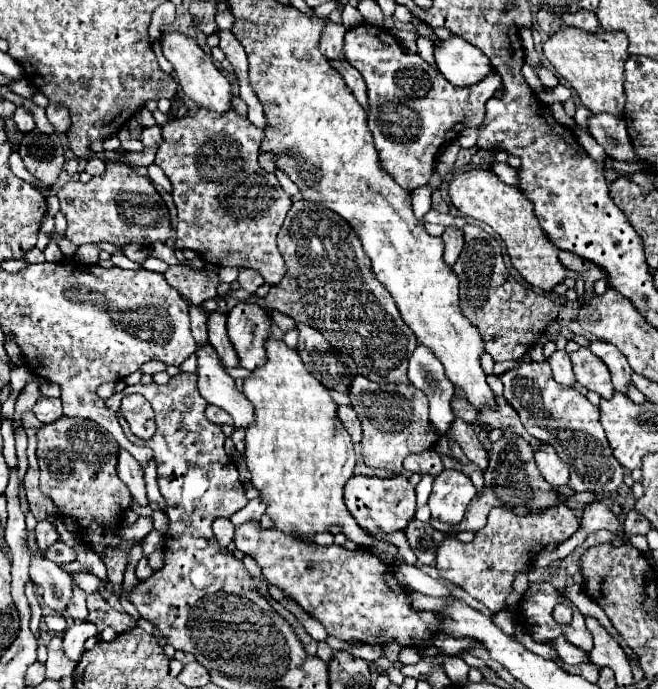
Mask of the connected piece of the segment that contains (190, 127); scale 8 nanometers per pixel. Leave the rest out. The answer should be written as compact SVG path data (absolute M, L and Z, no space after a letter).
M201 107L195 117L183 117L165 123L161 127L161 133L163 145L157 151L155 163L163 169L173 185L171 197L179 215L175 229L177 251L191 249L205 263L219 267L231 265L255 269L269 285L277 285L285 275L285 261L275 245L275 237L291 207L291 199L277 185L275 175L263 171L257 161L263 131L257 129L247 117L237 115L233 109L227 113L211 113L209 109Z

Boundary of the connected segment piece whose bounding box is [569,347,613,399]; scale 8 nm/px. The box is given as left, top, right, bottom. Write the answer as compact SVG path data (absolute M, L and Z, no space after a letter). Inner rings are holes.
M579 347L569 357L579 385L599 393L603 399L609 399L613 395L609 369L607 365L603 365L603 361L599 361L599 357L595 357L587 347Z

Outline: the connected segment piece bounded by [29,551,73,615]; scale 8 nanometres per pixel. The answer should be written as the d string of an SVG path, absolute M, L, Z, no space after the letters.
M29 551L31 567L29 577L35 585L43 587L43 601L57 613L65 615L65 605L71 599L71 577L53 561Z

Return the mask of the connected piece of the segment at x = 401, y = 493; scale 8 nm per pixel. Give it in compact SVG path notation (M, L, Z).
M353 475L345 485L345 505L355 517L357 525L371 533L393 533L403 531L415 515L415 487L409 483L407 475L397 475L389 479Z

